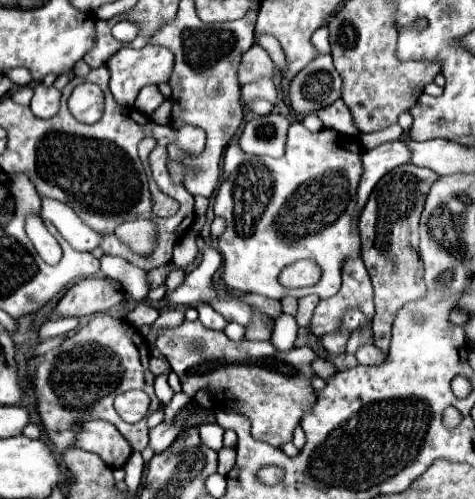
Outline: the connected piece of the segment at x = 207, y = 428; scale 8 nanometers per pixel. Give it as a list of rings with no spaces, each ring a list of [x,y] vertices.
[[[204,423],[198,427],[200,431],[200,439],[206,447],[220,451],[222,449],[222,437],[224,437],[224,429],[218,423]]]

